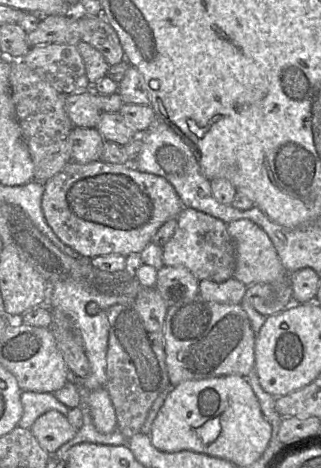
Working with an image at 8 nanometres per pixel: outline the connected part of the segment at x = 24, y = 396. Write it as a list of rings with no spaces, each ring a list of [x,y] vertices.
[[[24,391],[21,394],[23,414],[17,426],[30,429],[35,420],[49,410],[67,415],[69,408],[56,399],[53,393]]]

